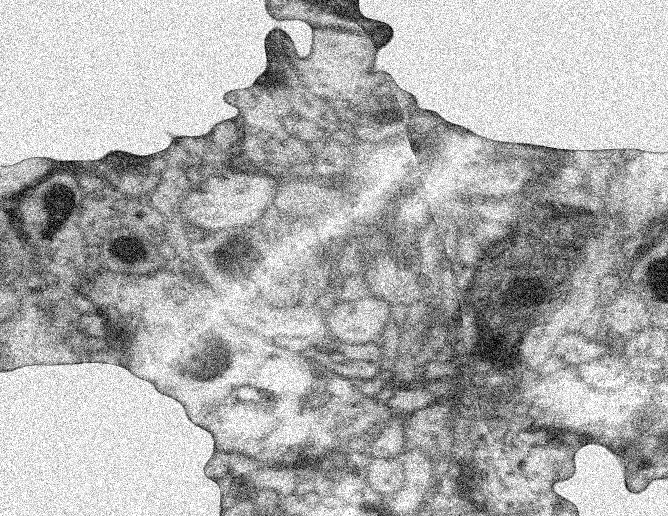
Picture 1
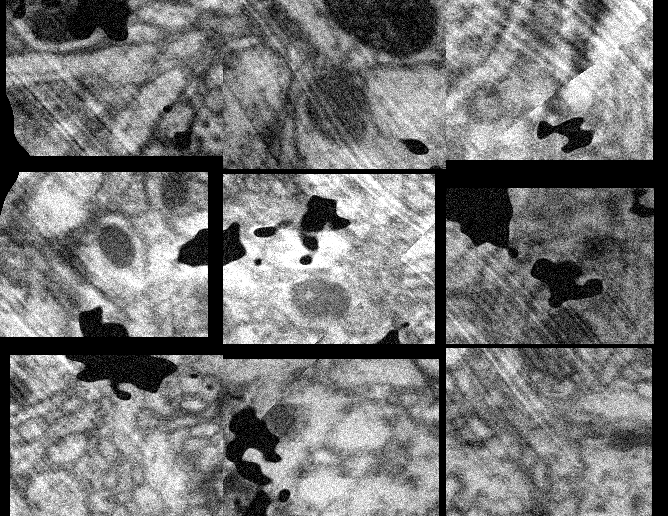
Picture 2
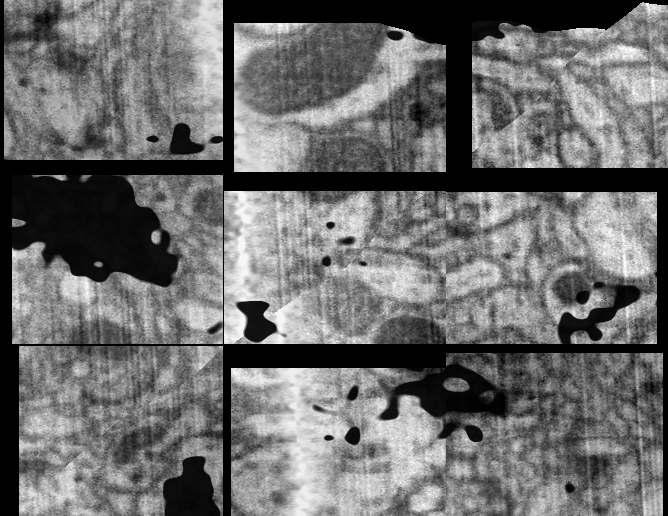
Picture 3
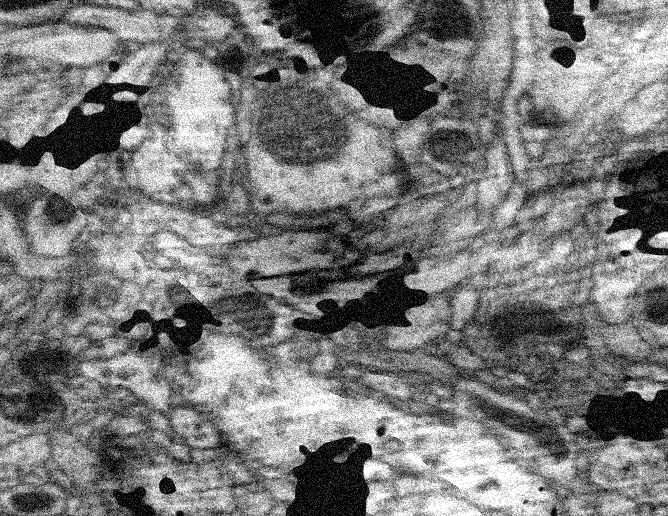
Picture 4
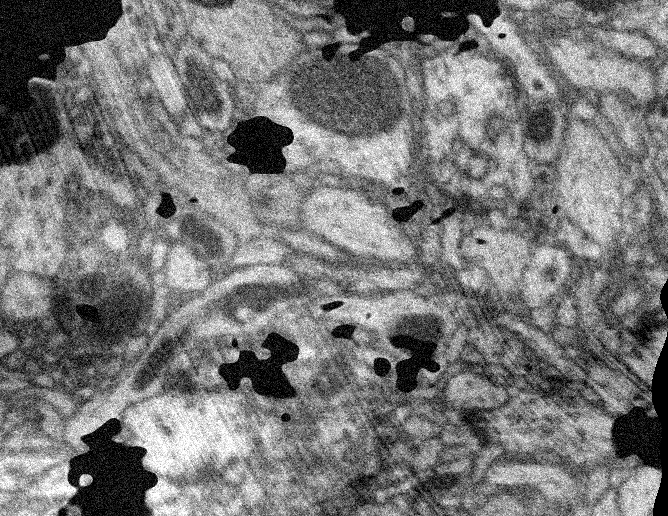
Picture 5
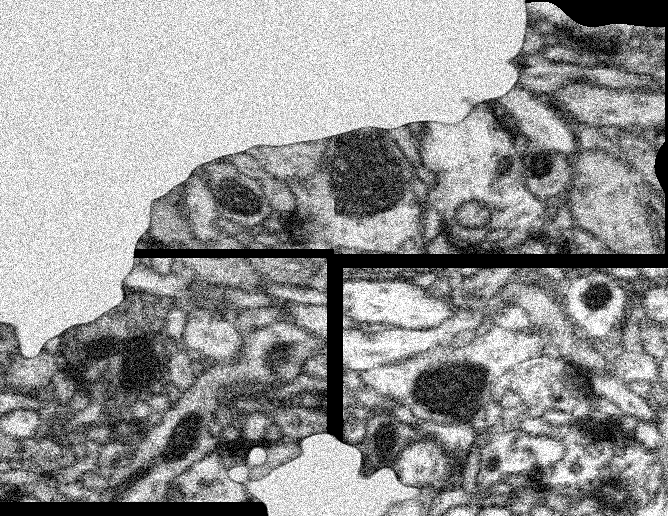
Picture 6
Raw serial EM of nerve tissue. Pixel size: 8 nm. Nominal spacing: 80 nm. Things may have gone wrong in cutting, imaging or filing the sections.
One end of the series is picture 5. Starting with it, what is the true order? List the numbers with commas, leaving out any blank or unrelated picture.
5, 6, 4, 3, 2, 1

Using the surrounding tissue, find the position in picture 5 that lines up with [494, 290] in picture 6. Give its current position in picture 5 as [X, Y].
[467, 242]

